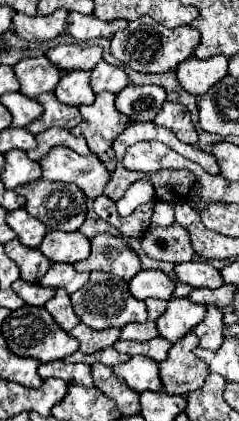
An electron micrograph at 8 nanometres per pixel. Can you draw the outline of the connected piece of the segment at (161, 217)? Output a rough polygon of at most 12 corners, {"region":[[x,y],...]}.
{"region":[[155,202],[151,226],[175,224],[173,202]]}

